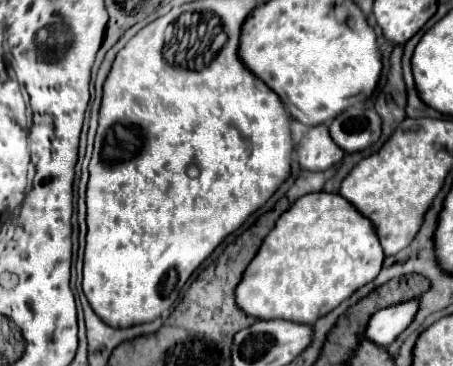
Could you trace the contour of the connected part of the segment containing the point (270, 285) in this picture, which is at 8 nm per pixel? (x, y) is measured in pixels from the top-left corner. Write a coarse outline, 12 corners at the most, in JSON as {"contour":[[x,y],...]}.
{"contour":[[338,193],[284,211],[236,287],[256,319],[314,325],[378,275]]}

